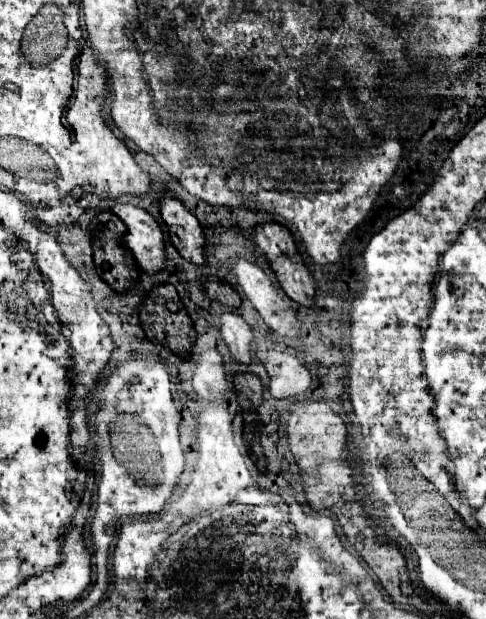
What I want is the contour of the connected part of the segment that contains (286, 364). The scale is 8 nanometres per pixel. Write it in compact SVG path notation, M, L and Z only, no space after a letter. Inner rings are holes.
M260 350L256 356L270 376L268 390L274 398L294 396L310 386L310 372L296 356L276 350Z

